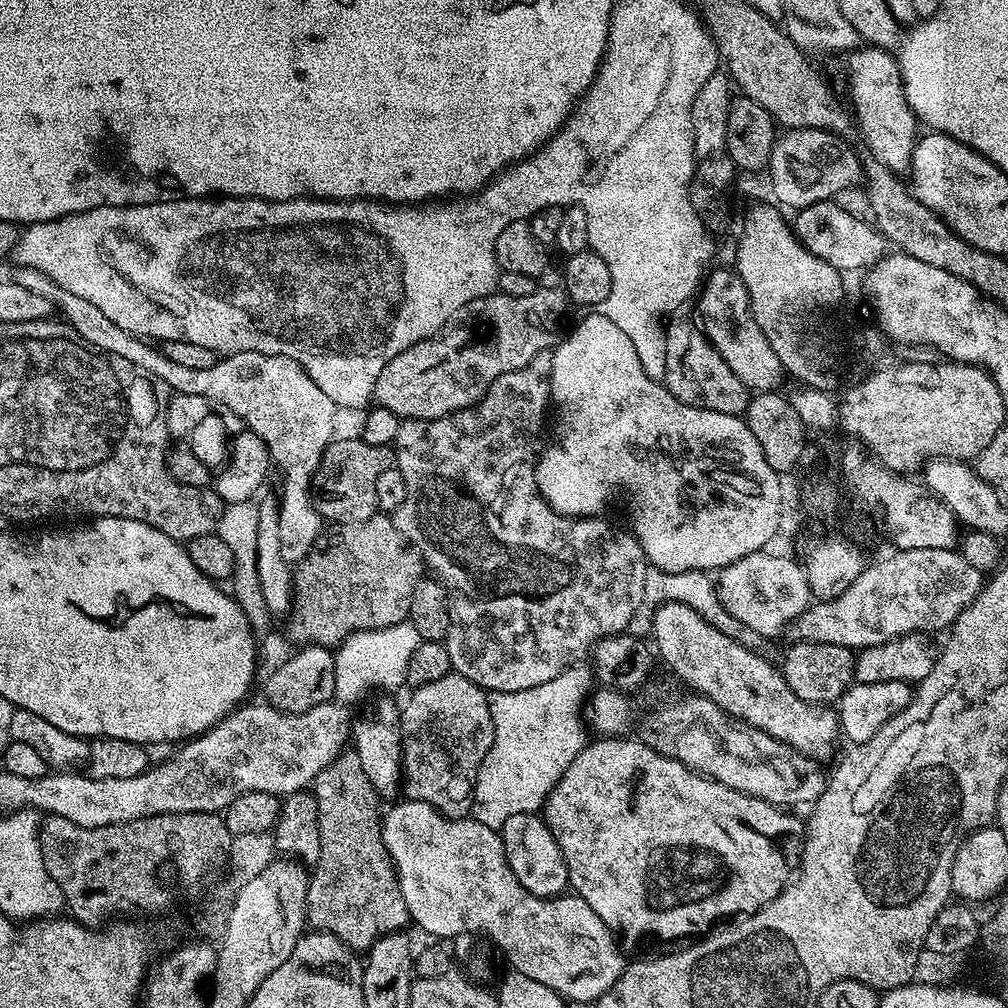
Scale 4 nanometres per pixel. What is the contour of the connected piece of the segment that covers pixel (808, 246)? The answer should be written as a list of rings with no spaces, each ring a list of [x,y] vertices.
[[[831,199],[818,201],[795,213],[794,231],[800,245],[810,254],[822,258],[822,262],[830,262],[830,266],[839,268],[841,273],[849,274],[855,268],[867,270],[886,255],[886,241],[881,232],[868,220],[858,220],[852,214],[846,214]]]

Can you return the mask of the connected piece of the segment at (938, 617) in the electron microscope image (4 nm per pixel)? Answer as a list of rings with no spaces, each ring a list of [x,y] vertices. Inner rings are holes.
[[[902,549],[889,553],[885,560],[872,560],[865,566],[838,597],[809,606],[799,620],[792,621],[791,639],[859,650],[912,632],[943,633],[951,629],[981,590],[982,573],[959,551]]]

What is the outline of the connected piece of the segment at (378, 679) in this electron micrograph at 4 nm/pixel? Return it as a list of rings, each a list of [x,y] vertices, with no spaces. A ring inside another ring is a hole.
[[[411,621],[396,623],[394,626],[371,628],[368,631],[358,631],[347,636],[343,643],[337,645],[333,656],[335,697],[344,704],[358,699],[372,688],[392,690],[406,682],[406,666],[410,662],[410,654],[422,643],[420,635],[414,629]]]

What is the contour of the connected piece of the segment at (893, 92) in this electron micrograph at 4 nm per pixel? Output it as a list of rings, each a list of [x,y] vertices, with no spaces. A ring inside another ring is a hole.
[[[860,46],[847,53],[848,96],[852,99],[851,115],[864,139],[867,155],[874,157],[891,172],[904,174],[912,167],[912,155],[918,139],[918,121],[904,93],[901,70],[891,51]]]

